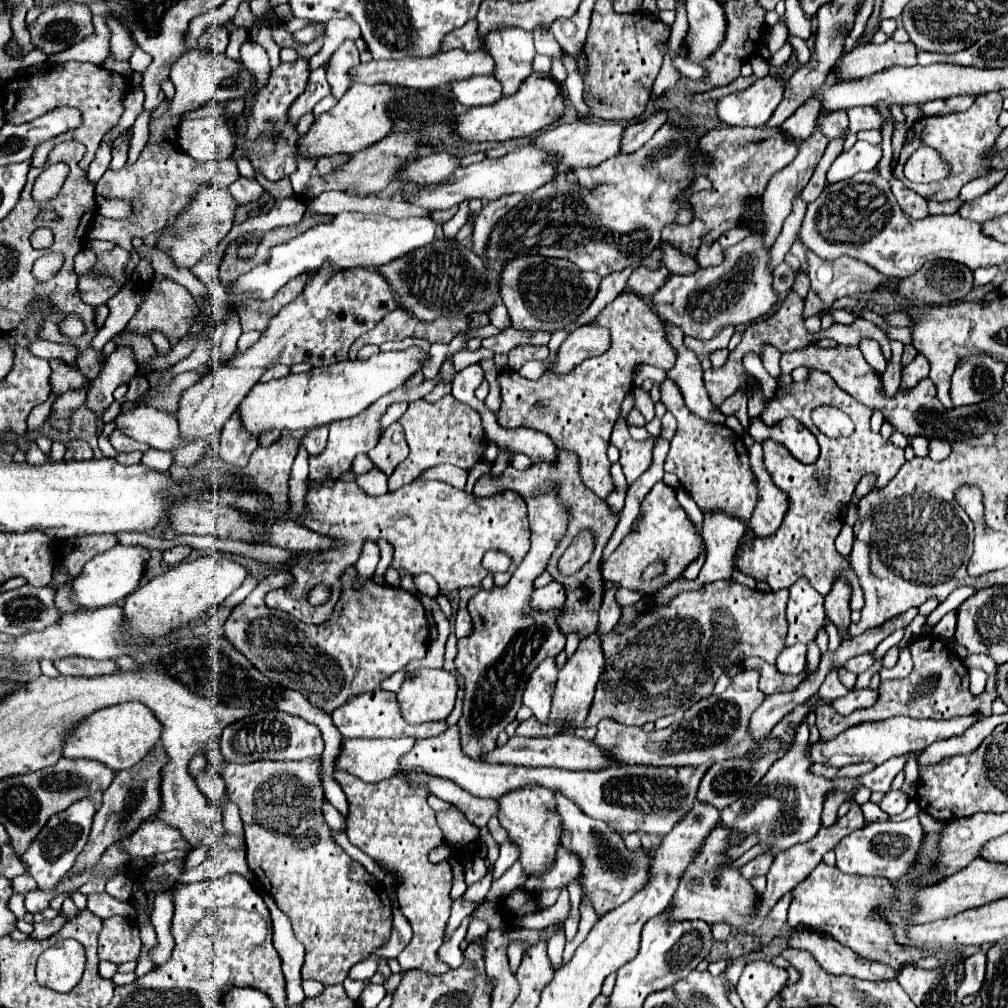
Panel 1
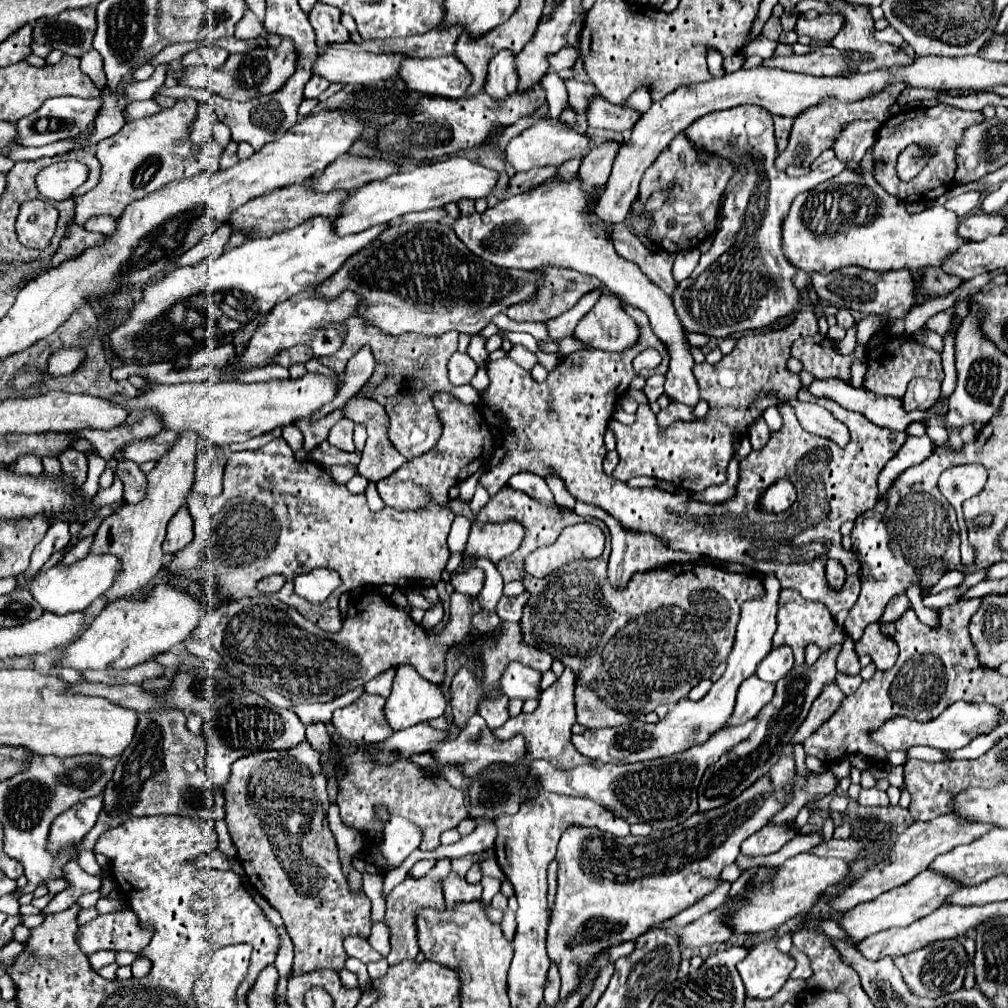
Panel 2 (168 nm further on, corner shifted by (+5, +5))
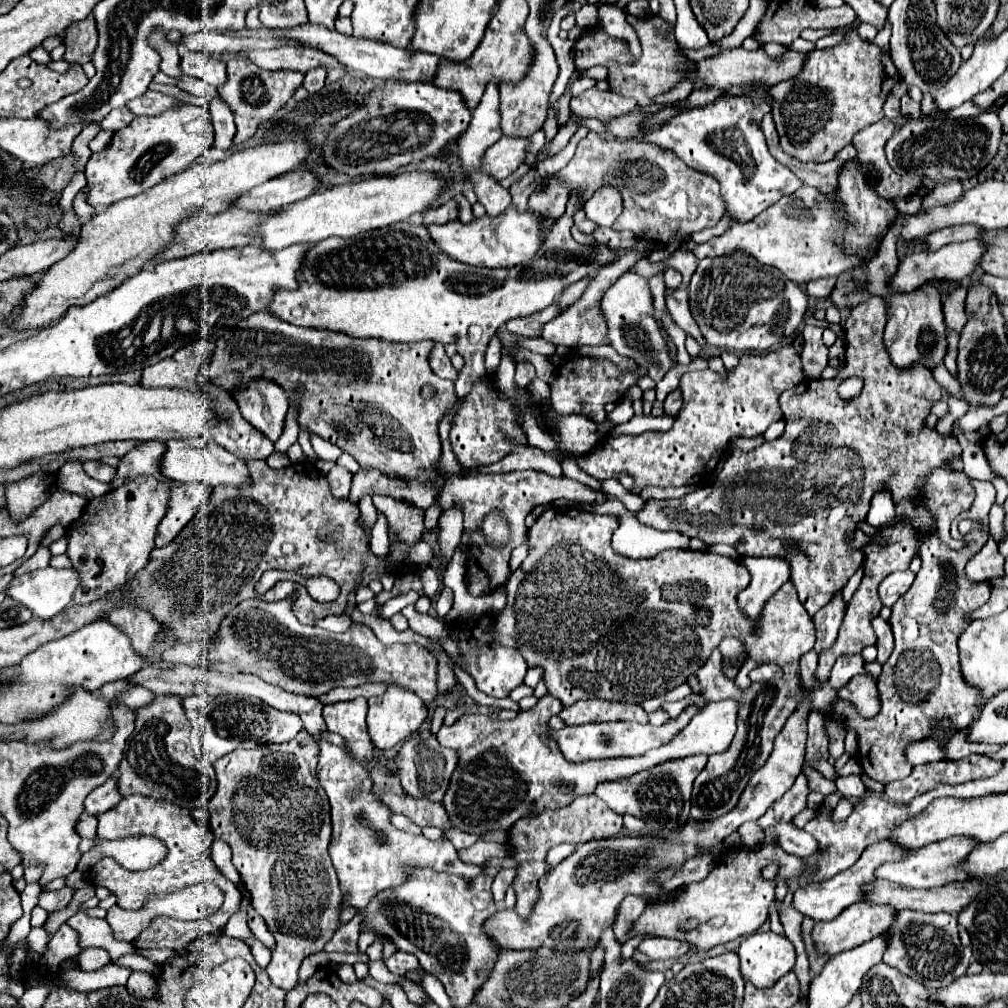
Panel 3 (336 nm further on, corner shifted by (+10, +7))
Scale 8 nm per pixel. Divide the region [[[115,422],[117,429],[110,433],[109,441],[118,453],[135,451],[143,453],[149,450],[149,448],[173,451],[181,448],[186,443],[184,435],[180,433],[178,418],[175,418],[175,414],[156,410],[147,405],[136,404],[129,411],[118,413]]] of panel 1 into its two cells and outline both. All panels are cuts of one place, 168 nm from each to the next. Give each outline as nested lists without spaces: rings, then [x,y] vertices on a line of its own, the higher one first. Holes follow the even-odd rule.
[[[135,405],[115,418],[117,429],[138,442],[157,450],[173,451],[185,445],[178,418],[147,405]]]
[[[114,429],[114,431],[110,433],[109,441],[111,442],[111,446],[114,446],[118,453],[128,453],[135,451],[141,451],[143,453],[146,452],[146,450],[149,450],[148,445],[134,440],[134,438],[124,434],[124,432],[120,431],[119,429]]]

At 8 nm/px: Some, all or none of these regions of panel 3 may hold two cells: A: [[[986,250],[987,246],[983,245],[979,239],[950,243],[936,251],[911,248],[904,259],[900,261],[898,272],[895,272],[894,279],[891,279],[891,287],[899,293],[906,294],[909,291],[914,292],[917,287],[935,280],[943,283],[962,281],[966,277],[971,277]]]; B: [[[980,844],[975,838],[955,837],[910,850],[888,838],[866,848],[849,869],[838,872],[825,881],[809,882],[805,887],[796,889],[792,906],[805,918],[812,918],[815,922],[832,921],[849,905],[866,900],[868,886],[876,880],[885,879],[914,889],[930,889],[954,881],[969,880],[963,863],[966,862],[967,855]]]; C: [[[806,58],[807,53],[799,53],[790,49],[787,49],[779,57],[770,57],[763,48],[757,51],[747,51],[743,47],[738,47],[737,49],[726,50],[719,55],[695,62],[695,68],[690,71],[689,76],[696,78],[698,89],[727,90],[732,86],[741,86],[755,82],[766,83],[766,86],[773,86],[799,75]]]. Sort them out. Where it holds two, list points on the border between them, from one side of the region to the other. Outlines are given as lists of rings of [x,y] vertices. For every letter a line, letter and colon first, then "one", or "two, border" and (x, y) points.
A: one
B: two, border (911, 850), (903, 858), (884, 862), (874, 872), (877, 879)
C: one

